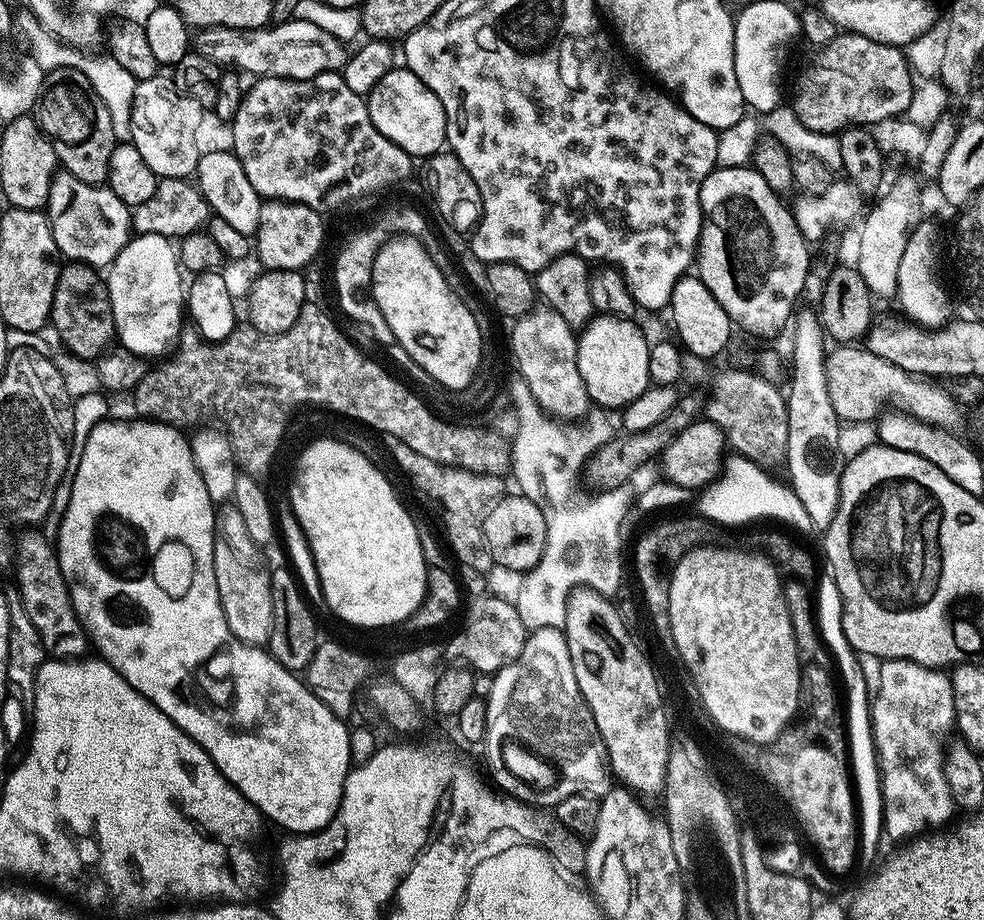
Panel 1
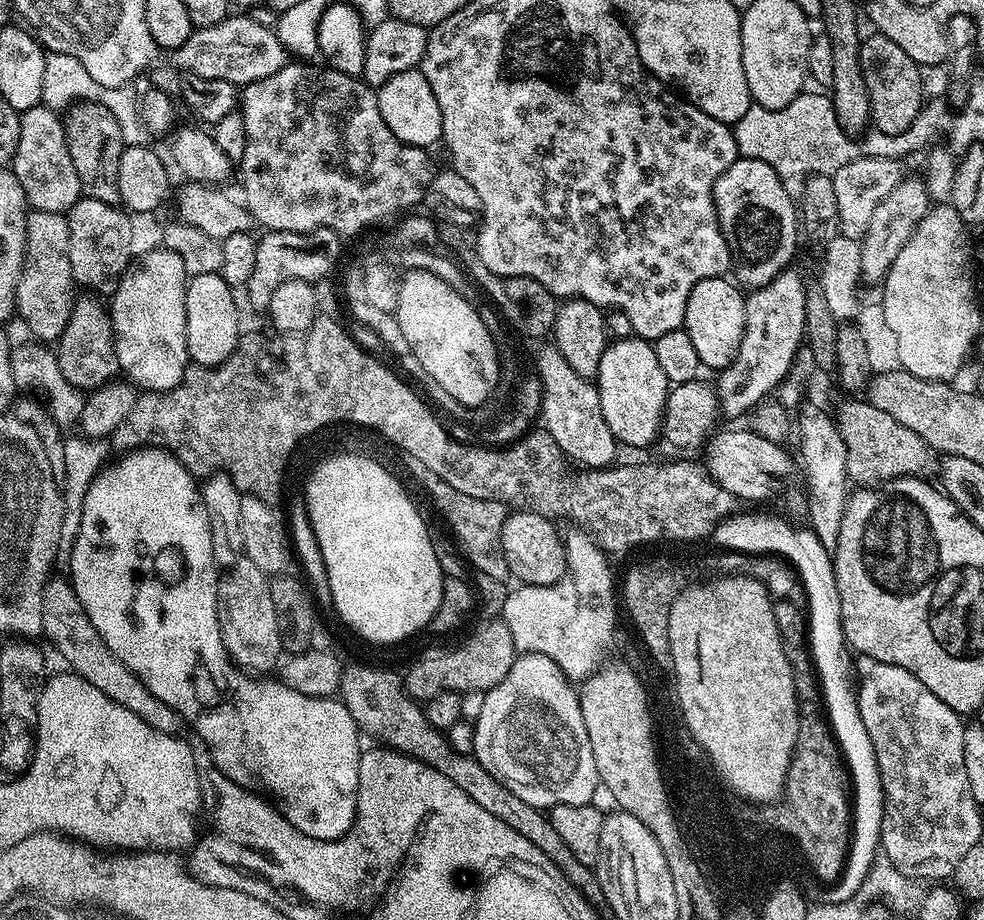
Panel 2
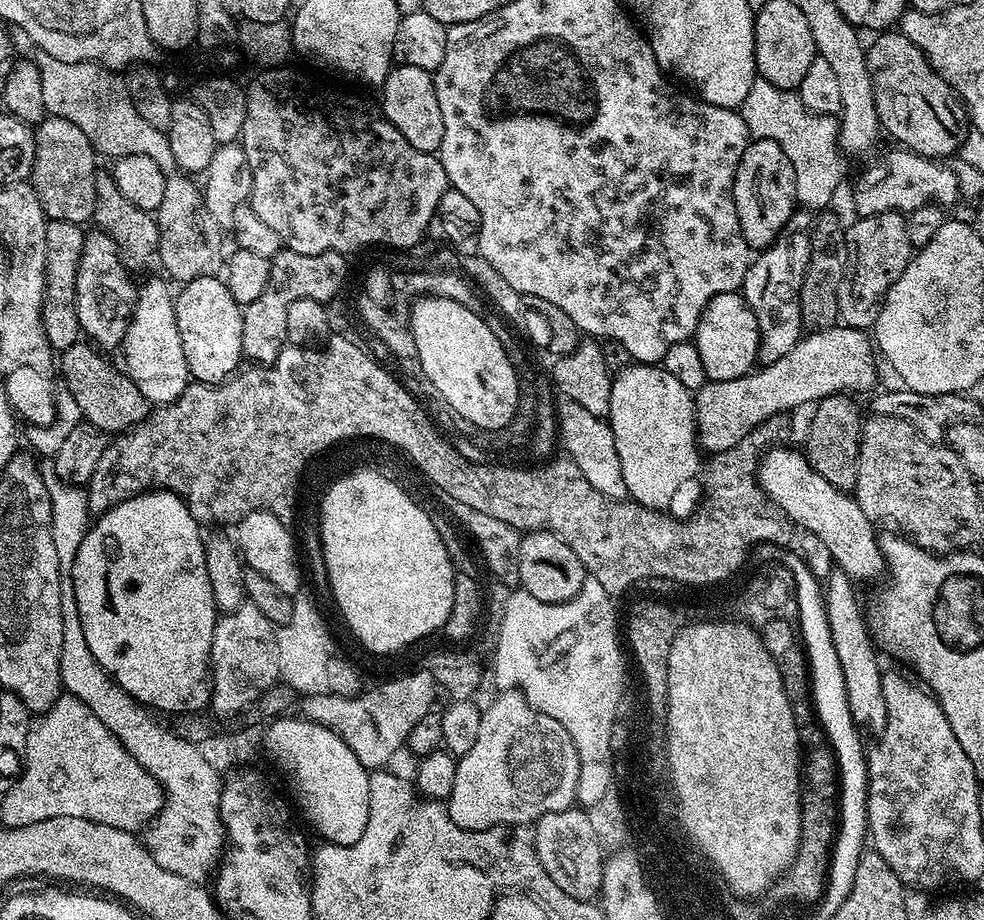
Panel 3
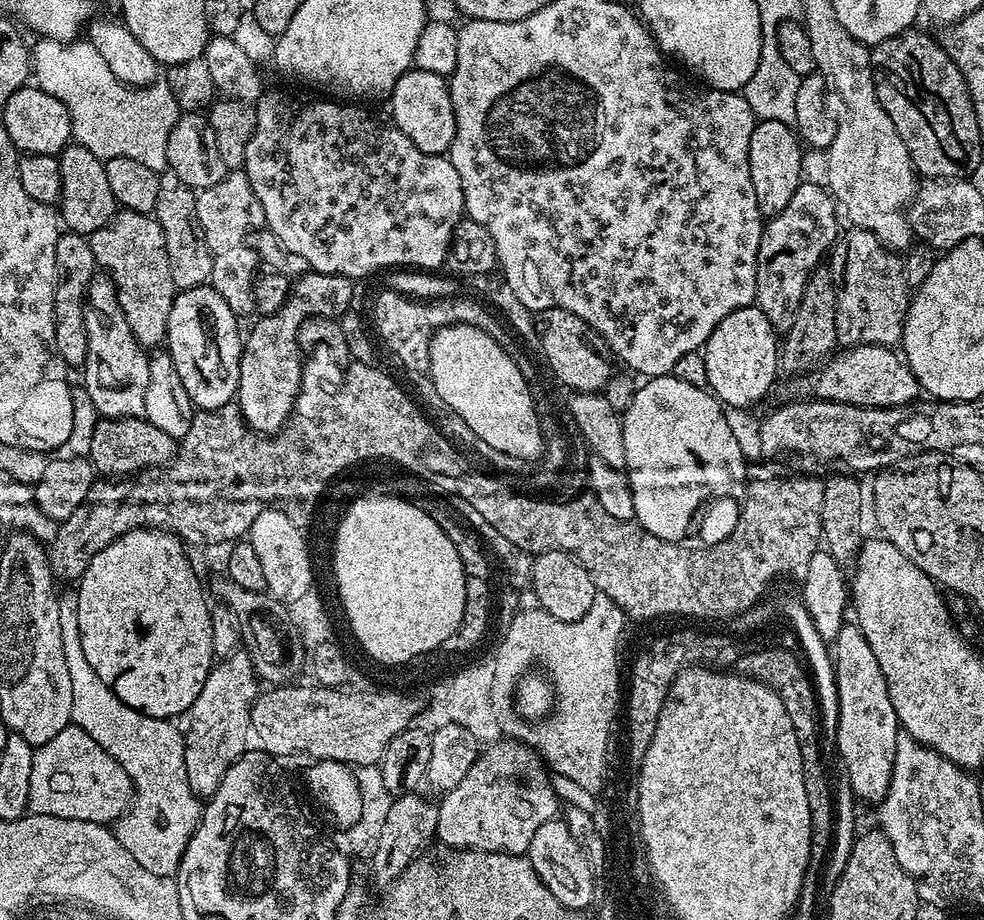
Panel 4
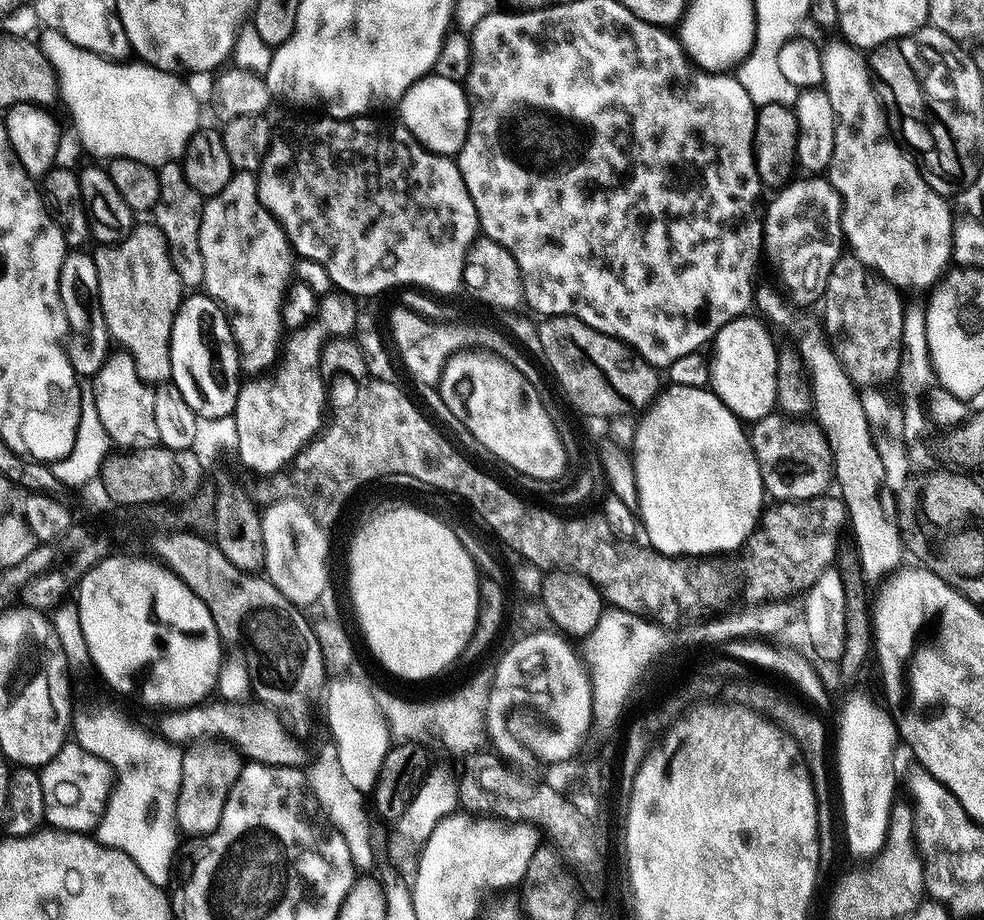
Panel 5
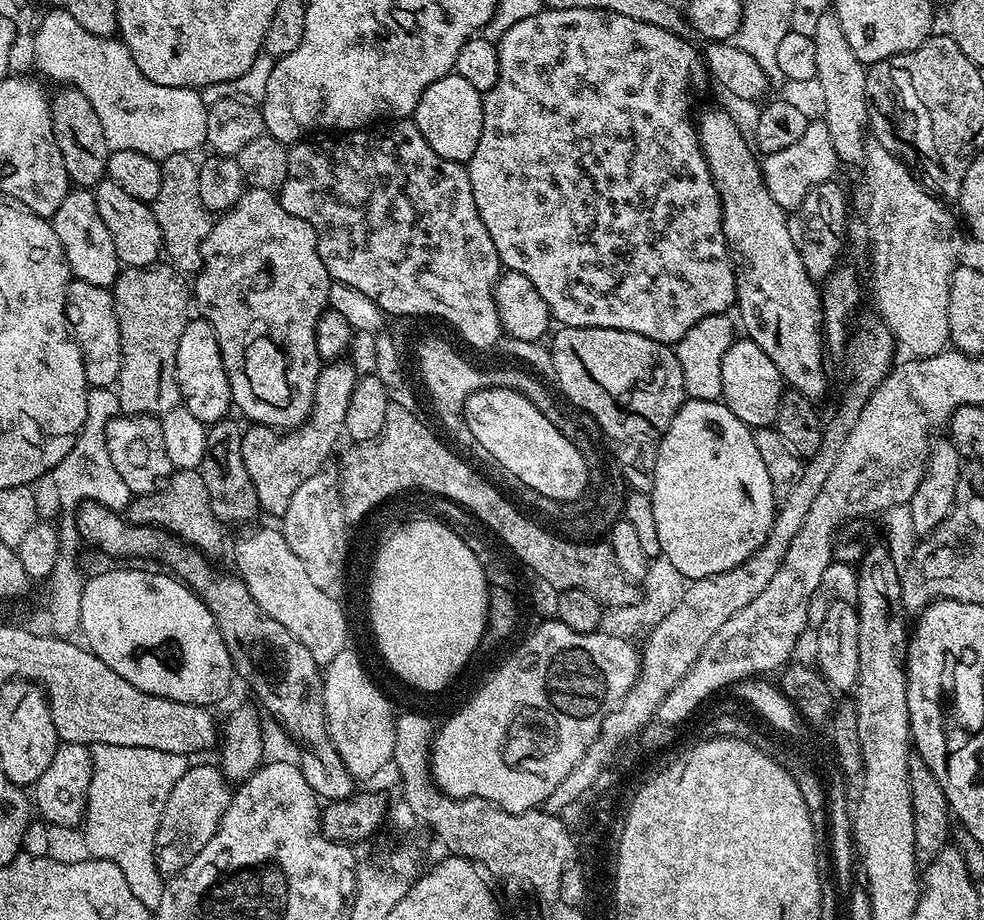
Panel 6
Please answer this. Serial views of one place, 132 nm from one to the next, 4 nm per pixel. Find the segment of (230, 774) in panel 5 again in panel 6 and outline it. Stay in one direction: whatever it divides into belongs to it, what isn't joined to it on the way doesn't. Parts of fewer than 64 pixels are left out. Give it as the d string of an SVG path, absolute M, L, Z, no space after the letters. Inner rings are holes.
M193 763L174 782L174 790L170 790L170 798L166 798L166 806L162 810L162 818L158 822L158 830L154 838L154 854L160 875L167 878L180 872L193 860L214 838L222 818L226 814L228 804L232 801L233 789L230 781L224 777L215 763Z

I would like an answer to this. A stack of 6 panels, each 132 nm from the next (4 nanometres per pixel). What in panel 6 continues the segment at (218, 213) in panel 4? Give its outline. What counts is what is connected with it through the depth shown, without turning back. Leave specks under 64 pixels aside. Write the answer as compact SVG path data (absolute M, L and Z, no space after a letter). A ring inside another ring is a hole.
M245 187L242 198L238 198L238 202L234 202L234 206L213 223L210 234L204 239L202 258L204 267L195 277L197 280L196 288L194 284L194 304L195 307L196 304L200 307L199 315L210 325L218 338L218 350L222 354L226 378L232 391L233 405L237 409L240 407L241 414L252 424L265 424L267 428L277 430L299 428L312 412L316 383L322 371L322 361L318 354L318 342L316 341L316 327L320 321L320 315L328 308L330 286L334 283L318 254L318 238L314 226L310 226L310 222L302 222L302 218L294 218L294 214L290 214L290 210L286 210L286 206L282 206L276 192Z

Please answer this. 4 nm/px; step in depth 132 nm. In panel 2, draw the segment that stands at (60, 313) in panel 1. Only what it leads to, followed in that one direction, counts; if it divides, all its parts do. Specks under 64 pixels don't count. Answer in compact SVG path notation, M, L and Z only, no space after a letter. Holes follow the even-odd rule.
M96 294L77 295L70 310L70 322L66 322L66 330L62 330L59 340L54 344L58 366L66 382L81 390L95 390L104 384L111 384L120 372L112 313L109 305L100 300L103 299Z

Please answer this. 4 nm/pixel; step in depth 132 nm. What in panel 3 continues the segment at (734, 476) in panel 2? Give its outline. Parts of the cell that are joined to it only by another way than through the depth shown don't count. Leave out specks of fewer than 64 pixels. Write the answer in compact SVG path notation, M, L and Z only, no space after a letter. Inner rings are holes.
M774 447L760 457L760 466L756 470L760 489L781 508L797 529L818 534L830 550L835 565L851 580L876 580L879 576L881 579L886 569L878 532L866 514L862 514L862 506L858 506L855 495L826 482L826 478L810 466L801 451L791 448Z

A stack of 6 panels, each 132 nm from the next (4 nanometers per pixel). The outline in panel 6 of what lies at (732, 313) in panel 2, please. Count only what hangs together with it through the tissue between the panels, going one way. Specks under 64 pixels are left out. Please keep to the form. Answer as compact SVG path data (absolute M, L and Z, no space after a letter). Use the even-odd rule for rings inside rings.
M733 339L726 358L722 358L722 402L742 423L755 430L775 425L780 396L786 390L784 379L780 377L778 366L770 362L770 357L752 340Z

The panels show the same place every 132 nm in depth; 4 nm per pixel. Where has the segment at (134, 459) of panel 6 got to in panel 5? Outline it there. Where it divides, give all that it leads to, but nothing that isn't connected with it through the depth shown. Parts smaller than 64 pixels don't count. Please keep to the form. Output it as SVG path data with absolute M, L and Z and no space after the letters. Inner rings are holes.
M123 350L113 351L106 358L102 370L94 377L94 391L98 418L102 418L102 426L106 430L109 441L120 450L143 450L155 448L160 444L158 426L154 419L154 394L156 388L138 378L138 370Z

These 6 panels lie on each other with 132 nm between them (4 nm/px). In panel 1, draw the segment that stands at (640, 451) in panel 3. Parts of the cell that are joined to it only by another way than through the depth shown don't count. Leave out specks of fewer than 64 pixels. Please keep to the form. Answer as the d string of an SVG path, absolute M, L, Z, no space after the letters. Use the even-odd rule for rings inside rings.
M596 314L579 333L576 341L578 370L586 382L589 401L597 408L623 410L630 402L634 402L634 398L638 398L638 394L642 394L650 386L650 354L648 353L650 340L644 337L643 330L635 324L636 322L632 318L623 320L617 316Z

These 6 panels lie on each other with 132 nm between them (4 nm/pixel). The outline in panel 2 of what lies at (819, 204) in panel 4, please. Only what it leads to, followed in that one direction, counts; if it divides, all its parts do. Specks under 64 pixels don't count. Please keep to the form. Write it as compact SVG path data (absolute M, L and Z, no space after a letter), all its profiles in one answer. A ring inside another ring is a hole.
M785 270L780 272L771 280L766 286L761 288L753 288L751 291L745 295L744 298L744 329L742 330L742 342L738 346L738 350L734 354L734 358L729 364L722 369L719 369L718 375L720 376L717 380L714 380L714 387L716 390L716 398L719 407L728 416L740 416L743 412L751 413L755 409L756 405L769 399L777 391L777 388L786 378L788 371L790 370L791 362L794 360L795 351L805 343L805 328L807 326L806 322L806 298L804 297L804 276L801 275L799 271L792 272L793 270Z

